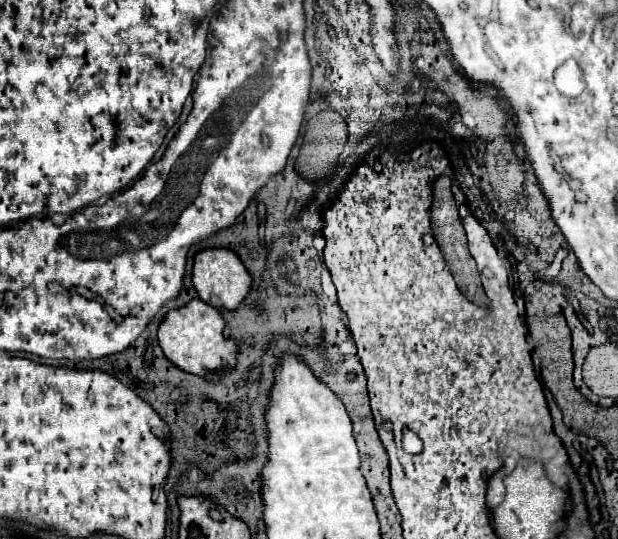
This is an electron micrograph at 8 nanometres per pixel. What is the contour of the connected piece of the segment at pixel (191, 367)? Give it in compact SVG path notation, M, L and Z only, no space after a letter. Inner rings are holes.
M193 298L187 306L179 308L179 310L171 310L165 320L161 322L159 326L159 346L163 348L165 356L175 364L179 366L181 370L189 372L189 374L195 374L195 376L205 376L207 372L215 372L219 368L223 368L223 364L227 362L227 366L235 366L235 358L239 354L239 348L237 348L237 342L233 338L225 338L223 336L223 328L225 328L225 322L223 322L223 316L219 314L217 308L201 302L199 298Z

